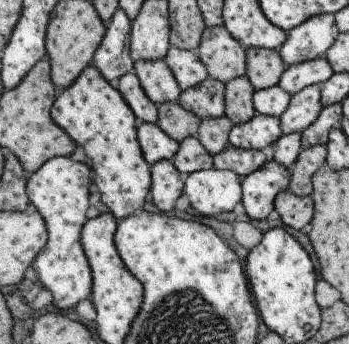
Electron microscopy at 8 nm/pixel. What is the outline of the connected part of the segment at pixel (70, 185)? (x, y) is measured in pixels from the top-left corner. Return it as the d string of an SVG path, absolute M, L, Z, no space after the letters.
M71 156L47 160L30 175L26 185L31 207L43 216L48 229L48 242L32 266L41 283L53 294L53 303L59 309L67 310L92 294L92 271L81 243L81 230L88 220L85 213L92 185L92 167L85 162L73 161Z

